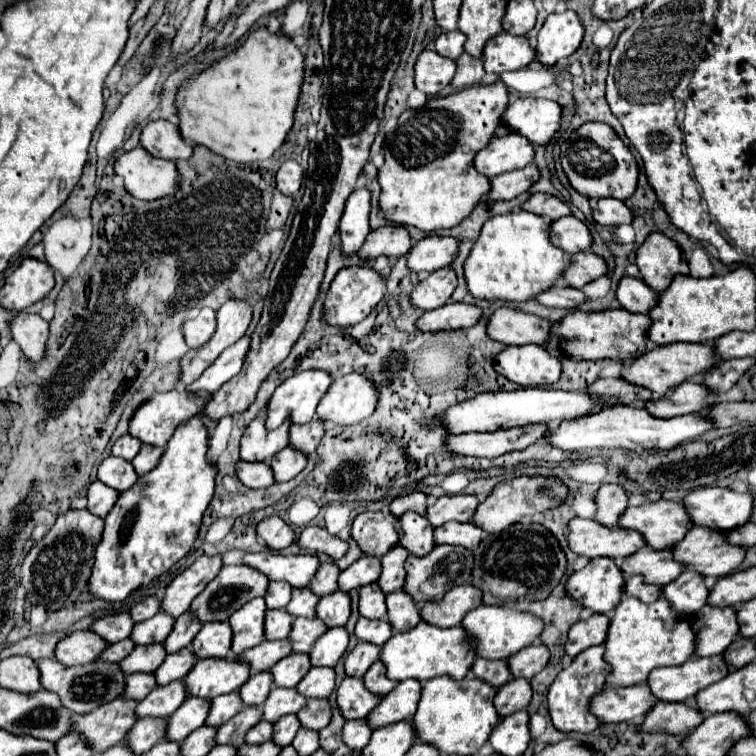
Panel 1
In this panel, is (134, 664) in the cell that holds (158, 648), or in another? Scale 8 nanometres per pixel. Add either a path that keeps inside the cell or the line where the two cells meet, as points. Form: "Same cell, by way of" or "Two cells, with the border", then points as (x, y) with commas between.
Same cell, by way of (147, 660)

